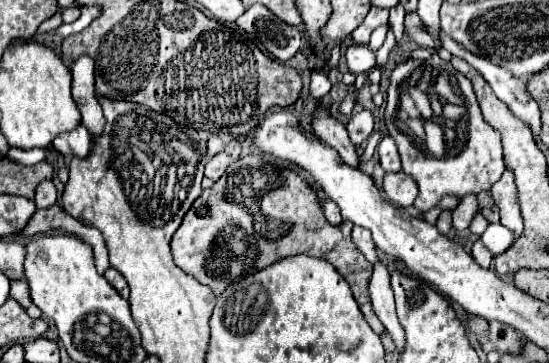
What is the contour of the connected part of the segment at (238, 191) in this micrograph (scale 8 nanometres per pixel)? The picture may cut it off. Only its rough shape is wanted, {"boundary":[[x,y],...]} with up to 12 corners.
{"boundary":[[230,164],[172,236],[220,296],[302,252],[350,284],[370,328],[372,264],[292,170]]}

